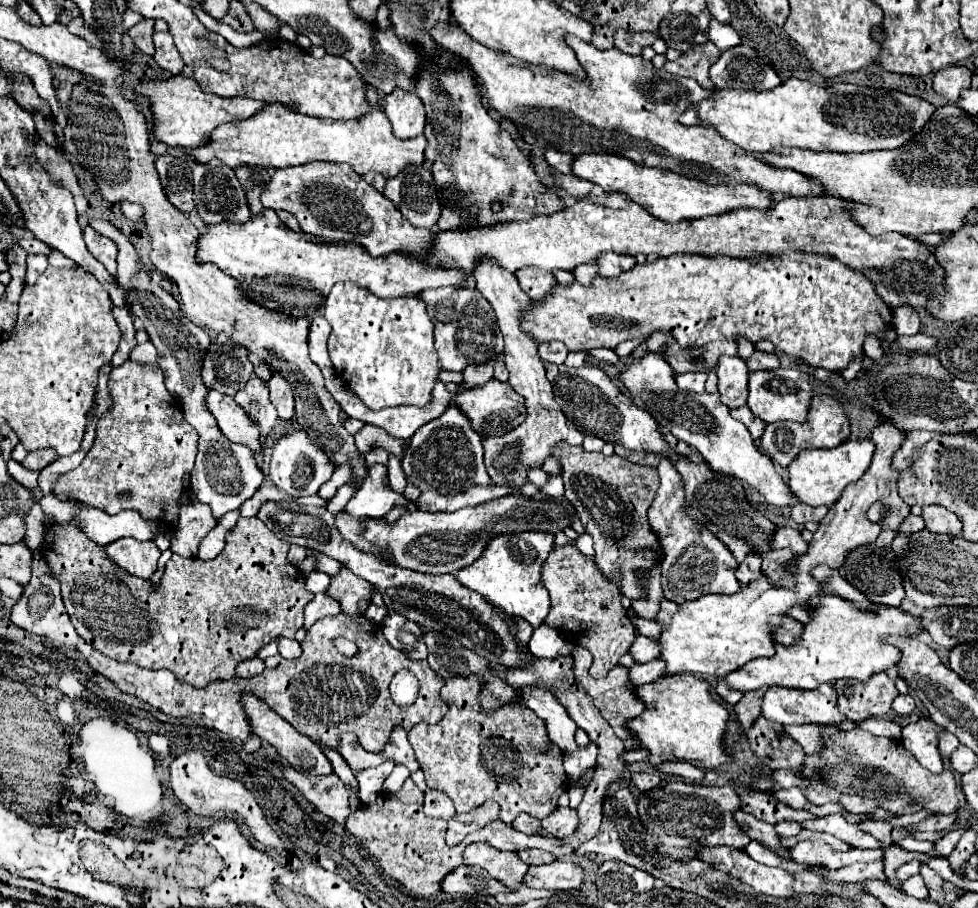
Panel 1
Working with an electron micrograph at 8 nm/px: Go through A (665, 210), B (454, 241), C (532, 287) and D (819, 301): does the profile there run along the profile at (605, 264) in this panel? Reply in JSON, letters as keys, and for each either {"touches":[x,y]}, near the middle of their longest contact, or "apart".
{"A":"apart","B":{"touches":[613,252]},"C":"apart","D":{"touches":[616,275]}}

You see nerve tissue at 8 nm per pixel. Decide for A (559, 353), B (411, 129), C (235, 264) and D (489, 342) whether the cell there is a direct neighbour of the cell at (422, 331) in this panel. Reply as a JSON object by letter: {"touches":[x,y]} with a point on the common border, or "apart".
{"A":"apart","B":"apart","C":{"touches":[366,289]},"D":{"touches":[433,330]}}

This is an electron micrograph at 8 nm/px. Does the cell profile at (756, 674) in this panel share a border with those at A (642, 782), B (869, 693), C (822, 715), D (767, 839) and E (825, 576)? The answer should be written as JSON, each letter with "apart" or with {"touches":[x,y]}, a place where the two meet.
{"A":"apart","B":{"touches":[859,679]},"C":{"touches":[799,689]},"D":"apart","E":{"touches":[851,602]}}

